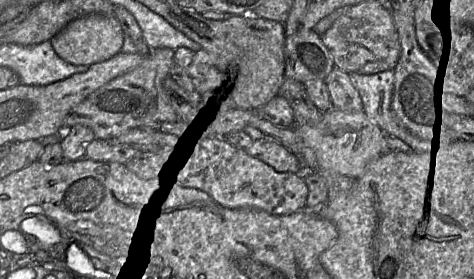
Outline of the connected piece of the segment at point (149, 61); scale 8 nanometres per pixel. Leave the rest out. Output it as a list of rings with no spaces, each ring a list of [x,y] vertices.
[[[170,48],[152,50],[139,66],[106,83],[76,105],[65,118],[62,133],[81,124],[90,128],[95,138],[108,141],[134,128],[175,124],[175,110],[163,89],[173,56],[174,50]]]

